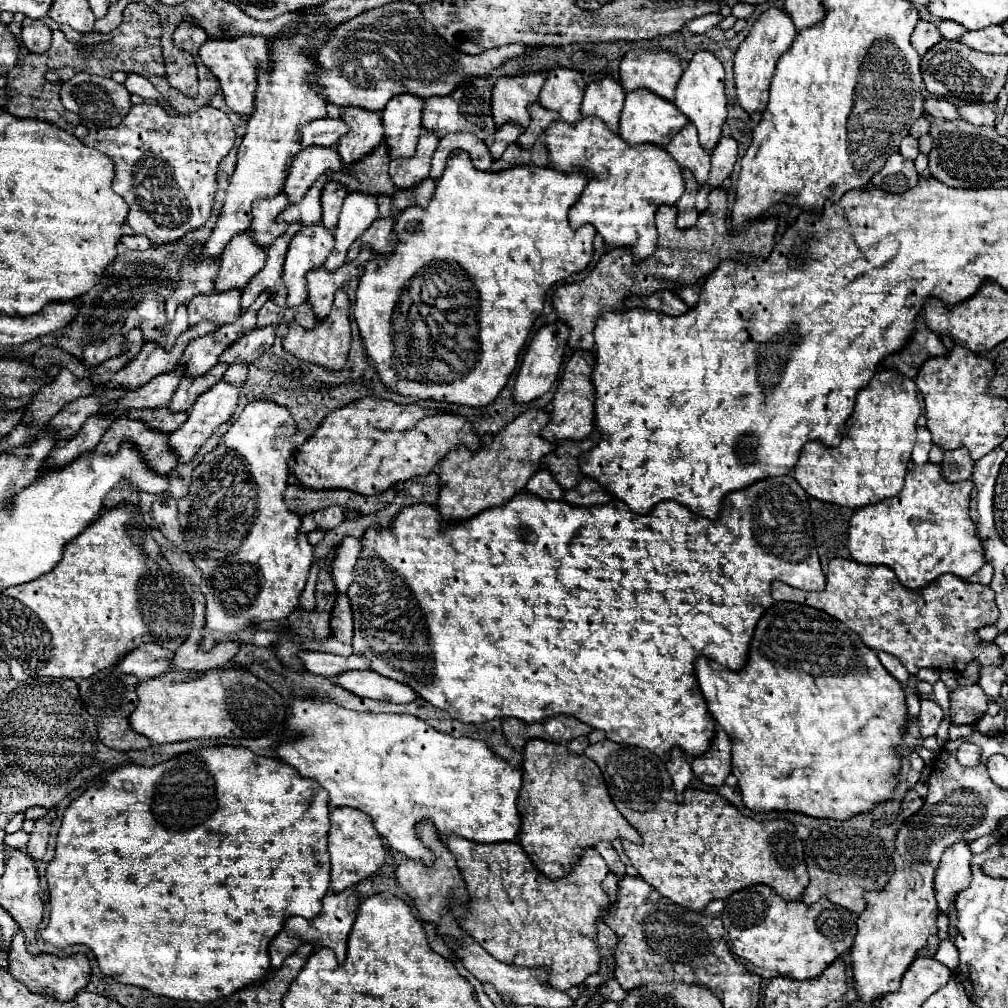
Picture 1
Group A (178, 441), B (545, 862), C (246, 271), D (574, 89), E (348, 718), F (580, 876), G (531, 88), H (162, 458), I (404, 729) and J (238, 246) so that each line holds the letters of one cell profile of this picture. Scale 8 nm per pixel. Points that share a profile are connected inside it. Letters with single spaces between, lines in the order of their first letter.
A
B
C J
D
E I
F
G
H

